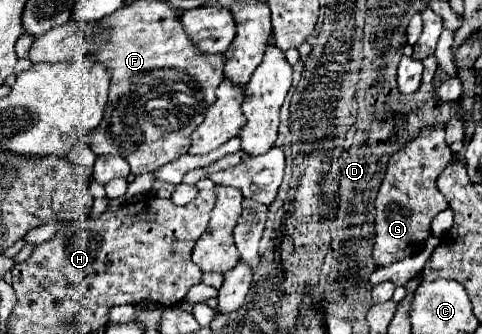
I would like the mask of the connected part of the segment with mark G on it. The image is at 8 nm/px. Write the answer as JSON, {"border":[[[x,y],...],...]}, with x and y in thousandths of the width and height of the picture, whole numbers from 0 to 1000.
{"border":[[[919,380],[878,386],[857,428],[811,464],[799,536],[778,596],[774,781],[782,799],[807,799],[820,781],[832,781],[878,746],[878,722],[894,704],[894,656],[927,620],[927,602],[911,578],[902,542],[936,476],[940,458],[923,428]]]}

